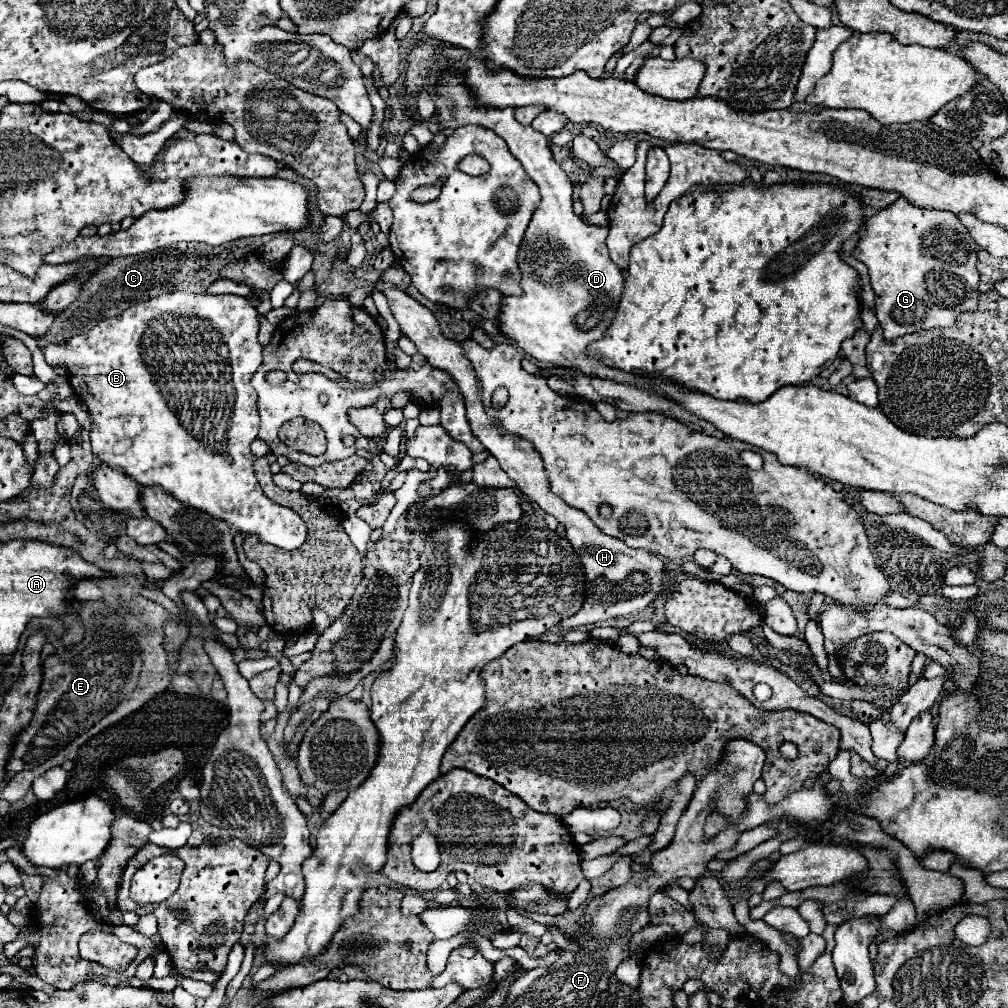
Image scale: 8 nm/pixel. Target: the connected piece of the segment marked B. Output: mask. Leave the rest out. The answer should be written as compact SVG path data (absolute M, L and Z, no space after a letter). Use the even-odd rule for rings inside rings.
M174 291L174 293L166 293L160 295L156 299L144 301L144 303L136 303L132 307L128 307L124 313L116 315L116 317L108 317L102 323L98 323L96 327L92 327L90 331L72 337L64 347L60 345L46 345L44 347L44 357L48 365L66 365L68 373L70 373L70 383L72 389L84 399L90 415L92 415L92 431L90 431L90 441L92 441L92 453L104 461L108 467L118 467L120 471L124 471L128 477L132 477L136 483L140 485L156 485L162 487L164 491L168 491L176 501L188 505L188 507L196 507L198 511L204 511L224 523L228 523L232 529L240 531L240 533L252 533L256 535L260 541L264 543L272 543L284 550L294 550L300 547L306 541L306 533L308 533L308 525L304 523L304 519L300 519L300 515L296 511L292 511L290 507L282 507L272 503L254 473L254 455L250 453L250 443L256 439L258 433L258 411L256 411L256 393L250 385L252 375L256 373L256 369L262 363L262 347L256 339L258 335L258 319L256 319L258 311L252 307L252 303L246 297L238 297L238 295L202 295L202 293L182 293L182 291Z

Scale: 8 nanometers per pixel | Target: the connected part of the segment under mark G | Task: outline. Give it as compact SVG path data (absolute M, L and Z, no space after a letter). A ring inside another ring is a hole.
M900 197L868 219L866 235L852 255L870 271L878 323L888 341L922 329L952 327L962 313L978 307L976 243L948 211L916 207Z

